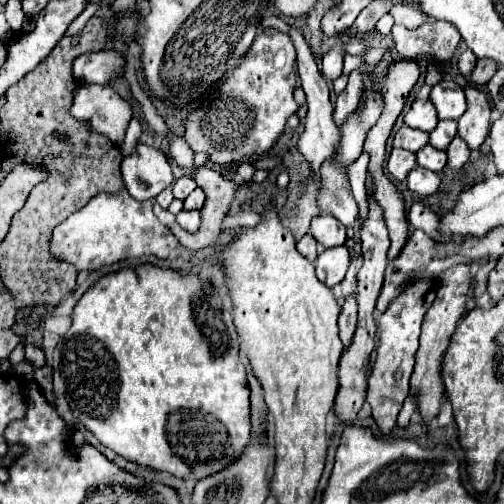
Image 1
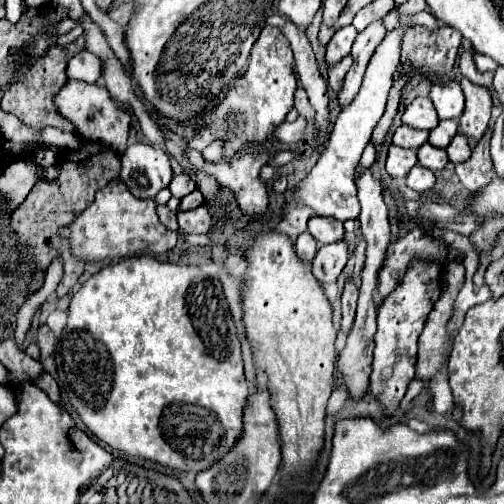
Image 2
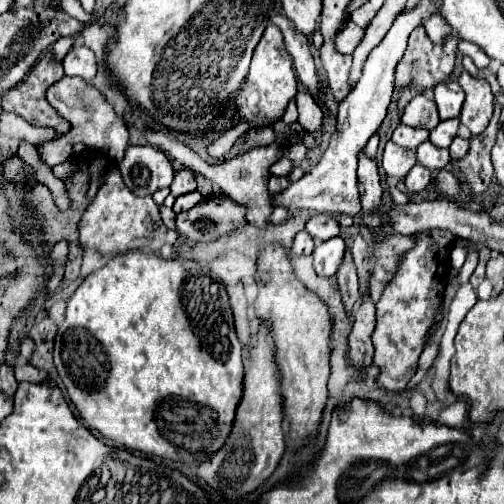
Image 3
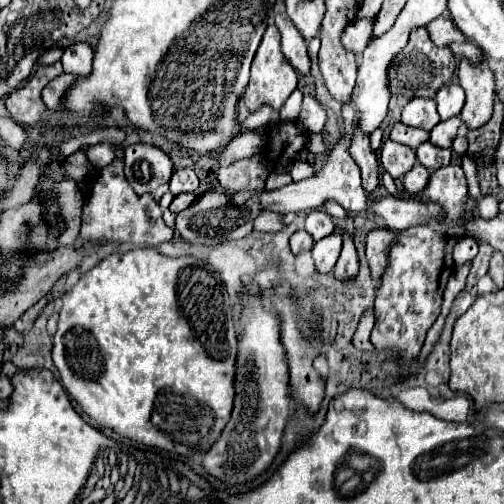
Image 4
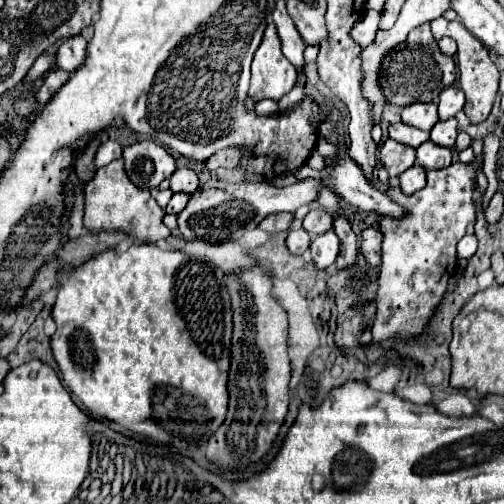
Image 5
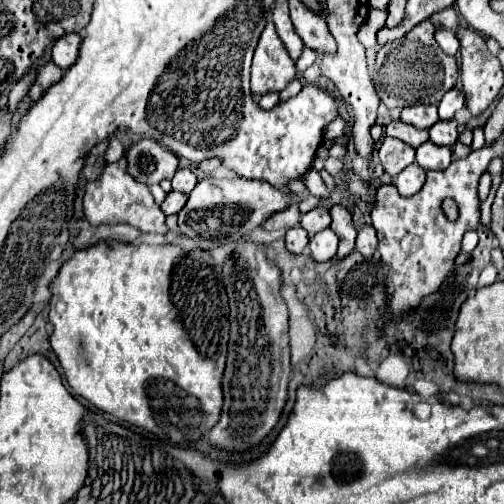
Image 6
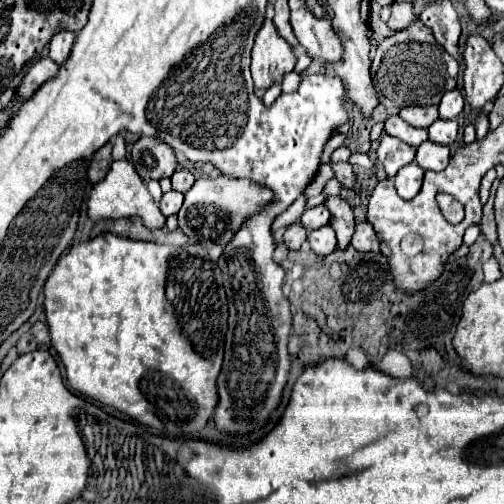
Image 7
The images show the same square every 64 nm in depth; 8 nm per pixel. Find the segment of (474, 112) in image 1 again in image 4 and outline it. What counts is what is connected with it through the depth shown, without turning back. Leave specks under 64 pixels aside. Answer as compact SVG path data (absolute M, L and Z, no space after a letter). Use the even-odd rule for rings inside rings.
M462 58L458 78L460 86L466 92L466 104L460 116L470 130L476 130L492 118L494 74L488 68L486 60L482 64L472 64L468 58Z

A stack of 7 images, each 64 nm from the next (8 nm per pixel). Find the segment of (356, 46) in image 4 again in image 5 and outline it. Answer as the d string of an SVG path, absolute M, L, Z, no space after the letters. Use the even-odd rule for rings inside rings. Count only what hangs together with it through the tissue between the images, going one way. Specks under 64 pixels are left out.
M366 12L366 16L356 26L352 26L350 30L352 40L358 46L366 48L374 41L378 24L380 24L380 12Z

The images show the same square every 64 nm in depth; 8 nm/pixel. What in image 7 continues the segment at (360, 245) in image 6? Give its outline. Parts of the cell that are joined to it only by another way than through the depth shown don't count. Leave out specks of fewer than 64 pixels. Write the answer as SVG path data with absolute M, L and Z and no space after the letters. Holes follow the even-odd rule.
M362 222L362 224L356 226L352 246L358 252L378 252L378 238L376 238L376 232L374 232L372 224Z

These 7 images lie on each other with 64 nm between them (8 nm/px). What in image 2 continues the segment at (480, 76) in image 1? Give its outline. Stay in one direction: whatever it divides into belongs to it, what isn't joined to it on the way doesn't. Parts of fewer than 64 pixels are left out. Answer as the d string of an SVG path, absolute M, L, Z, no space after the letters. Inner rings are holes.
M474 54L474 62L476 62L476 68L478 68L478 72L496 72L496 64L494 64L494 60L492 58L488 58L488 56L476 56Z

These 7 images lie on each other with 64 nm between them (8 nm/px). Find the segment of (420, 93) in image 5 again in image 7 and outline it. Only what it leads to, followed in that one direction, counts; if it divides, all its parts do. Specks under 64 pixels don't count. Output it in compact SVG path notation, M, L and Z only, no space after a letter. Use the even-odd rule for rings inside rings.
M416 20L406 30L396 36L384 38L378 44L376 56L372 60L372 82L378 92L380 104L386 108L404 106L432 106L440 104L444 92L456 88L458 62L440 44L436 44L432 30Z

